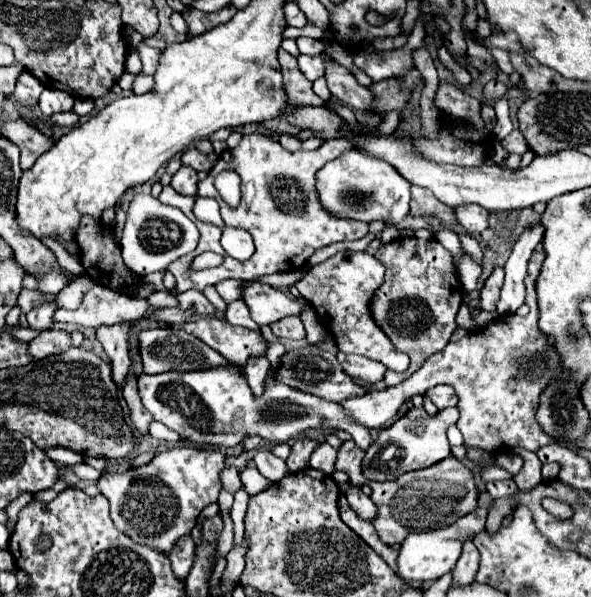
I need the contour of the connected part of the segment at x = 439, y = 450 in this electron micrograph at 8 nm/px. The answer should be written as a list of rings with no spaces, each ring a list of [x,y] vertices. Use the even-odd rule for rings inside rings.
[[[455,406],[439,410],[437,416],[429,416],[423,408],[409,410],[393,426],[381,430],[379,438],[369,446],[369,450],[365,452],[365,458],[363,458],[363,474],[369,480],[377,480],[377,482],[395,480],[403,472],[427,468],[427,466],[433,466],[435,462],[447,458],[451,454],[451,448],[449,448],[445,430],[449,424],[455,424],[457,418],[459,418],[459,408],[455,408]]]

